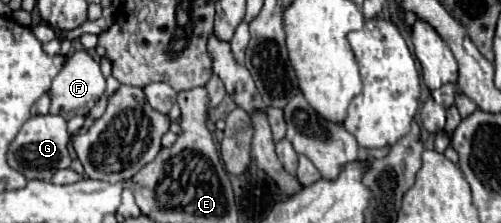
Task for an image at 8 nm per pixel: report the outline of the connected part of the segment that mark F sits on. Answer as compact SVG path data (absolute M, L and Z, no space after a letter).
M84 49L76 51L66 59L62 71L52 81L50 113L64 115L64 119L72 119L74 115L88 115L88 111L96 105L96 101L104 95L104 91L106 91L106 79L100 71L98 61L94 61L94 57Z

